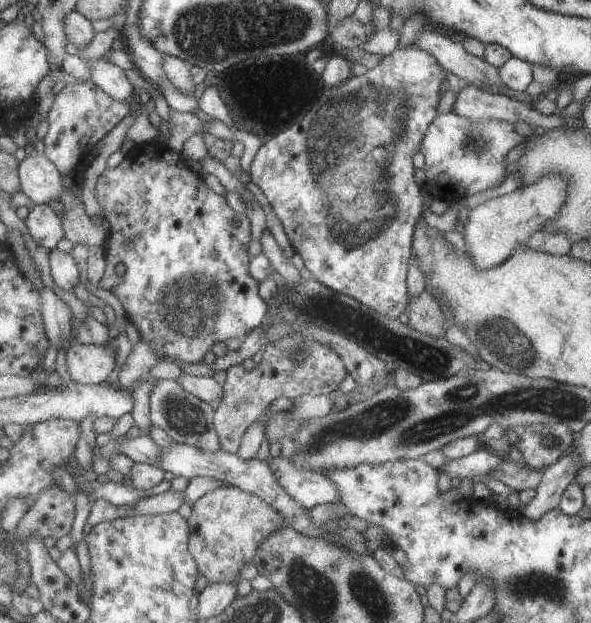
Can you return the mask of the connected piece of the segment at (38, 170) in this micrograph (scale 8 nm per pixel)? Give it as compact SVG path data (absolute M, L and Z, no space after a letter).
M45 152L20 163L20 179L22 190L33 205L47 205L55 199L60 201L64 193L63 174Z

